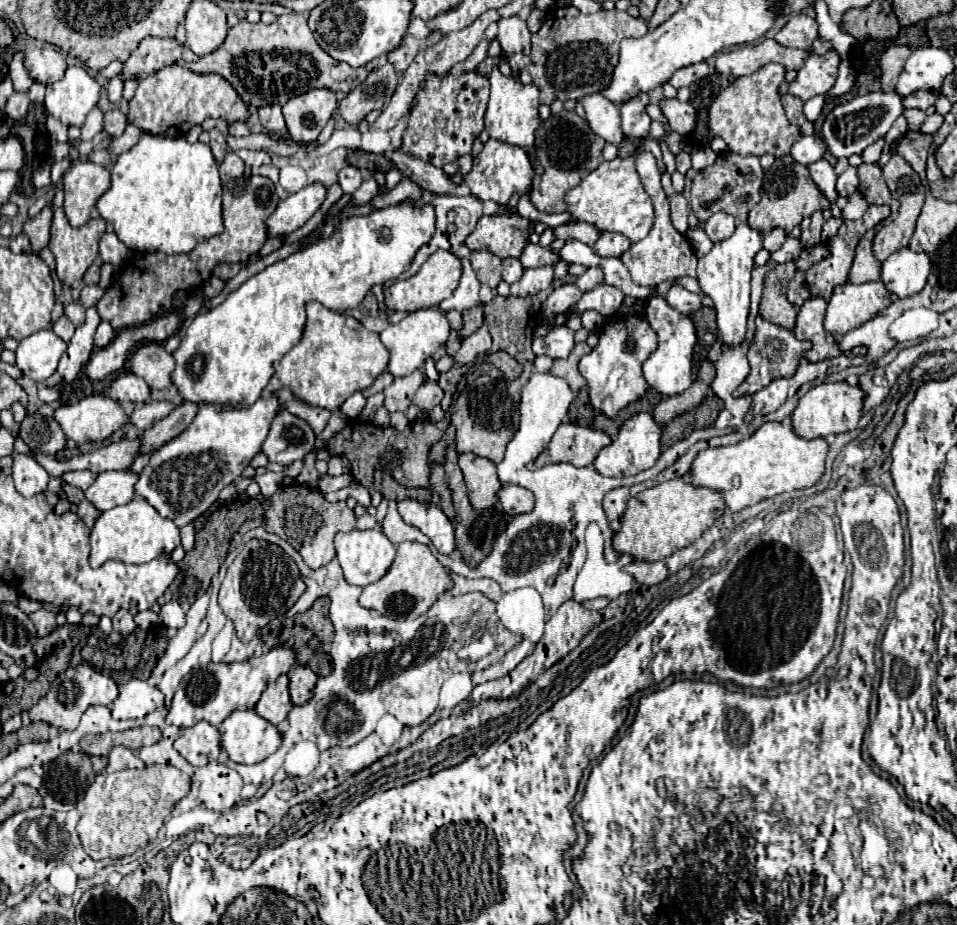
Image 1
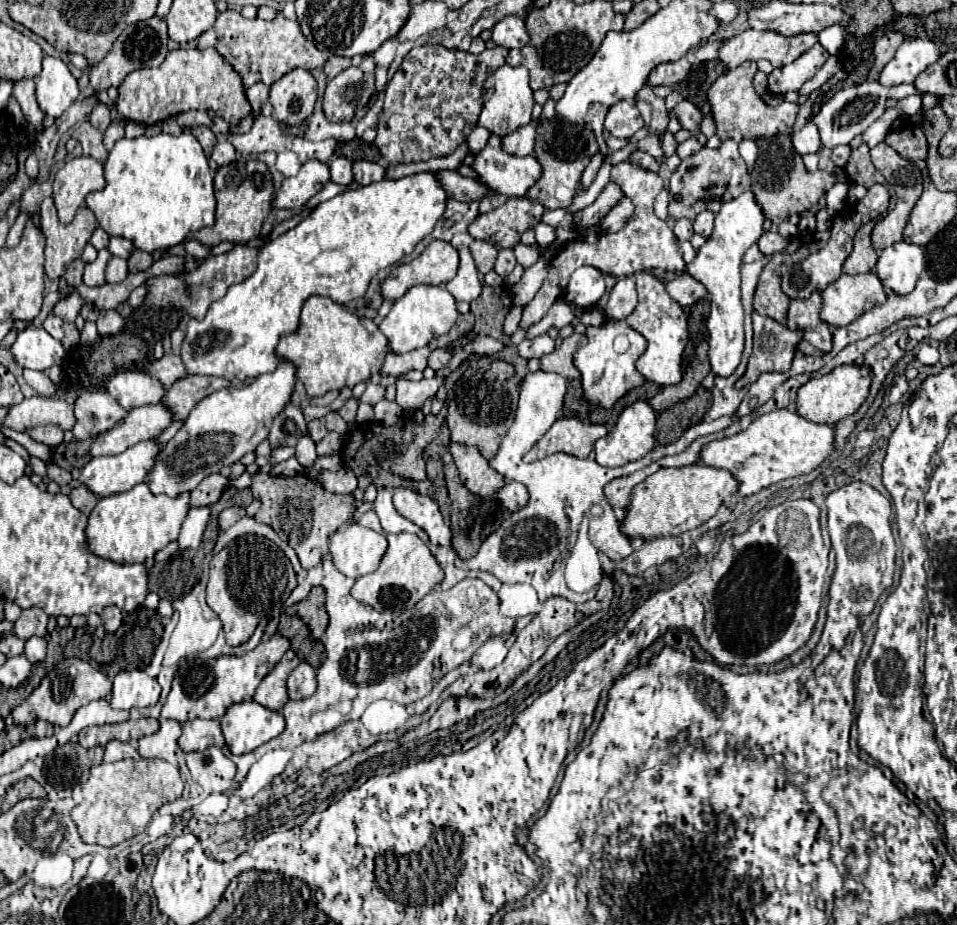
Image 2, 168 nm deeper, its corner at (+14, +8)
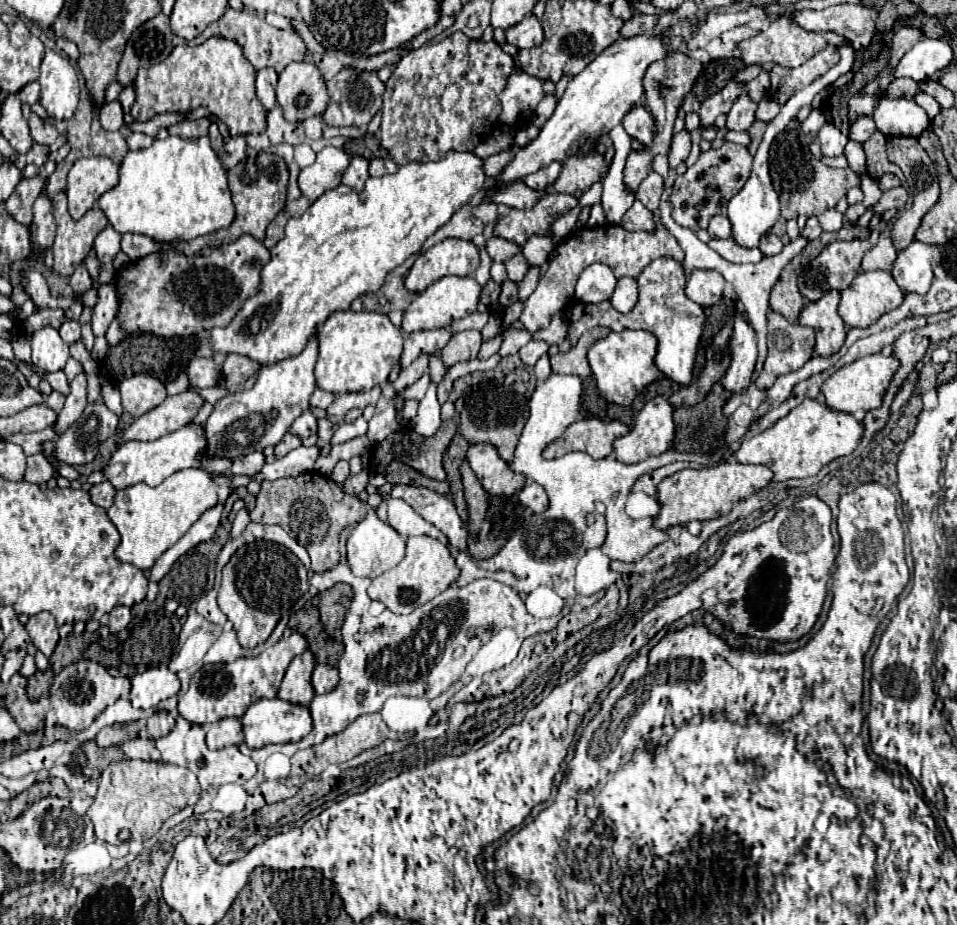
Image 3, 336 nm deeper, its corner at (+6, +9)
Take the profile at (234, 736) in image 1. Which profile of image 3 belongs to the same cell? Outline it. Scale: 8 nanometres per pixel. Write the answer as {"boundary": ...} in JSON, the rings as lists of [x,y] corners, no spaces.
{"boundary":[[[262,698],[254,702],[246,714],[240,718],[244,728],[244,744],[248,748],[262,748],[268,744],[284,744],[284,742],[298,742],[302,736],[310,732],[310,712],[306,706],[290,704],[280,698]]]}

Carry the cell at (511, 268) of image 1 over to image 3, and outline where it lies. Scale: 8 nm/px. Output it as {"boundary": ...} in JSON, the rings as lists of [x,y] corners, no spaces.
{"boundary":[[[522,252],[514,254],[514,256],[512,256],[512,258],[506,262],[508,278],[510,278],[512,282],[522,280],[522,276],[526,274],[526,268],[528,268],[528,262],[526,262],[526,258],[524,258],[524,254],[522,254]]]}

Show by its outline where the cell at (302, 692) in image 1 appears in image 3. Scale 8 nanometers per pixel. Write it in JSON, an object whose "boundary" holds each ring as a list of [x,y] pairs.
{"boundary":[[[316,664],[312,672],[312,686],[316,694],[326,694],[338,684],[338,670],[328,664]]]}

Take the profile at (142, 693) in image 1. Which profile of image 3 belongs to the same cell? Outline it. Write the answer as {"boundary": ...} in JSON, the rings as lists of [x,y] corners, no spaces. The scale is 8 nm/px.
{"boundary":[[[166,666],[150,668],[142,674],[130,676],[130,702],[134,708],[152,708],[158,702],[176,696],[180,680]]]}

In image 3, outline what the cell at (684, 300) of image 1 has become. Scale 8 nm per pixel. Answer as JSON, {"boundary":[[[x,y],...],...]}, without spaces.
{"boundary":[[[694,270],[686,282],[686,296],[700,306],[712,306],[722,298],[724,276],[714,270]]]}

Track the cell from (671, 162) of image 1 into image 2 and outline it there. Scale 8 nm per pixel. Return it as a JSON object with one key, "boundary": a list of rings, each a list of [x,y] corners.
{"boundary":[[[628,101],[616,103],[608,111],[606,123],[604,123],[604,129],[620,139],[630,139],[642,127],[644,127],[644,119],[640,111],[636,109],[634,103],[628,103]]]}

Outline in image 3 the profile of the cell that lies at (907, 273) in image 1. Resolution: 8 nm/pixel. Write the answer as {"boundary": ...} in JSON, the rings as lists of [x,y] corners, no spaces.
{"boundary":[[[914,240],[908,248],[898,252],[892,266],[892,278],[902,288],[902,292],[926,294],[932,282],[932,270],[940,262],[938,246],[922,244]]]}

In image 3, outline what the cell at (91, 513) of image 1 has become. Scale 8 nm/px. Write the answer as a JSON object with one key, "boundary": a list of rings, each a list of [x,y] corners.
{"boundary":[[[100,482],[100,484],[94,484],[88,494],[90,494],[92,504],[102,506],[102,508],[110,508],[110,504],[114,502],[116,490],[114,490],[114,486],[110,482]]]}

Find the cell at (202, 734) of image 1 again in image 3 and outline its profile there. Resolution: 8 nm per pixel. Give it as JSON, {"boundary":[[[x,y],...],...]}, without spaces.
{"boundary":[[[224,718],[206,726],[206,746],[224,748],[232,744],[242,744],[242,724],[238,718]]]}

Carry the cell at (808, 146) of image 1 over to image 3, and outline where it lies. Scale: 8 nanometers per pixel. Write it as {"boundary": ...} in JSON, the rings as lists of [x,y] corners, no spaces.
{"boundary":[[[824,124],[818,132],[818,142],[824,156],[840,156],[848,142],[848,136],[842,134],[834,124]]]}

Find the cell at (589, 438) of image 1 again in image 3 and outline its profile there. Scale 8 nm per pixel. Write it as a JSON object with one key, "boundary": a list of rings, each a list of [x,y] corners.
{"boundary":[[[584,418],[568,426],[568,430],[544,450],[544,458],[558,458],[568,452],[588,452],[592,458],[604,458],[612,452],[612,442],[624,436],[628,426],[618,420],[602,422],[598,418]]]}

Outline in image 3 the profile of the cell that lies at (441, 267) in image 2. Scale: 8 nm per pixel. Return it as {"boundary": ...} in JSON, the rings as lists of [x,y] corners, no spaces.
{"boundary":[[[448,238],[416,258],[404,286],[410,292],[422,292],[444,276],[468,276],[478,268],[478,264],[478,248],[472,242]]]}

